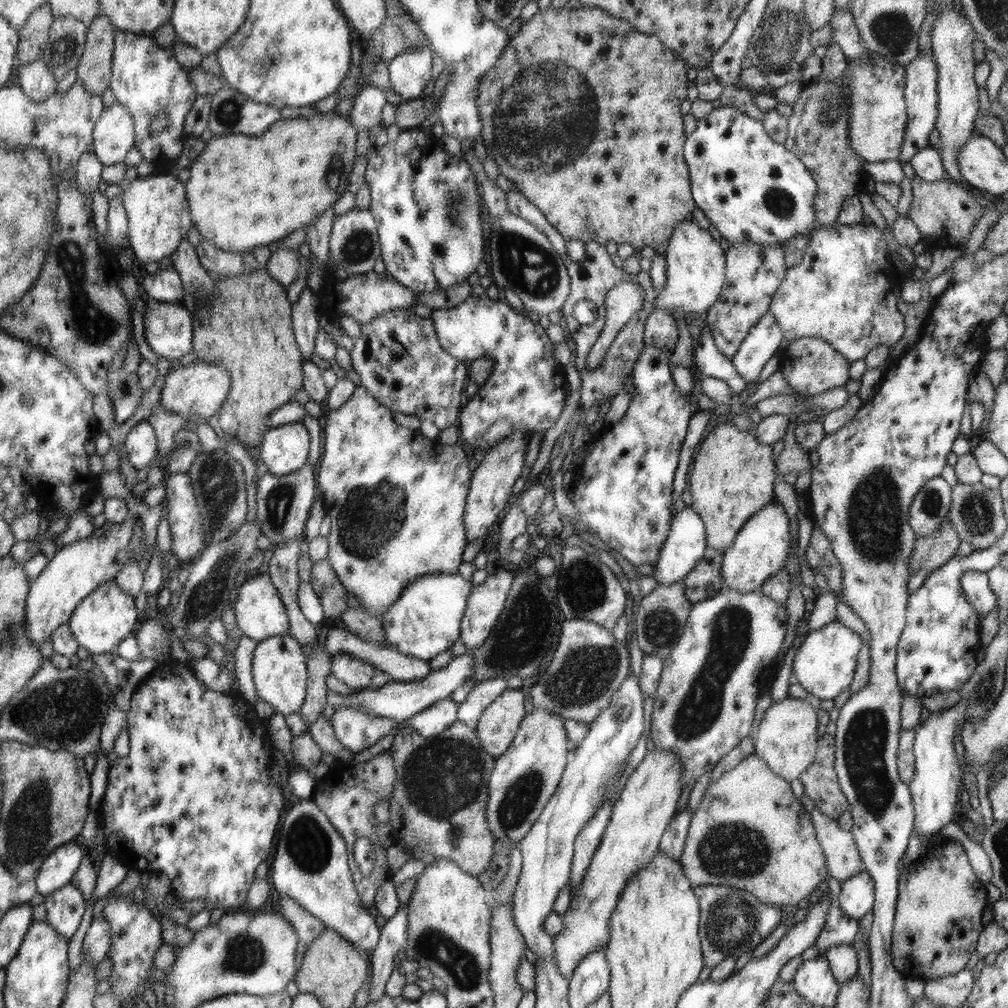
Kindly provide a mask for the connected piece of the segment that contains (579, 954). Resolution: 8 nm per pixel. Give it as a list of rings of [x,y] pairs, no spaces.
[[[655,748],[648,752],[634,772],[628,776],[624,789],[613,804],[611,817],[602,840],[594,853],[583,881],[575,890],[568,909],[563,914],[564,930],[554,935],[554,957],[560,975],[570,979],[582,959],[610,940],[611,917],[627,882],[653,862],[659,852],[659,842],[670,821],[677,814],[680,800],[681,762],[669,750]]]

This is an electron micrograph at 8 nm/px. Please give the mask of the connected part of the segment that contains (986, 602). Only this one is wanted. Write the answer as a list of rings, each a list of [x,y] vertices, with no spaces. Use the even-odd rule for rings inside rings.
[[[965,570],[959,583],[970,605],[982,616],[987,616],[993,608],[998,609],[998,599],[995,590],[990,587],[986,572]]]

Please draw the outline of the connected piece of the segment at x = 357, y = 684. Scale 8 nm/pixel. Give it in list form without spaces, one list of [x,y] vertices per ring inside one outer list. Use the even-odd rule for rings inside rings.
[[[339,652],[331,658],[332,674],[350,688],[368,688],[376,670],[372,663],[367,663],[347,652]]]

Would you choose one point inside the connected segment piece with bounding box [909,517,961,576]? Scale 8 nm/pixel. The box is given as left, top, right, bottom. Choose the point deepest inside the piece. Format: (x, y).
(929, 553)

